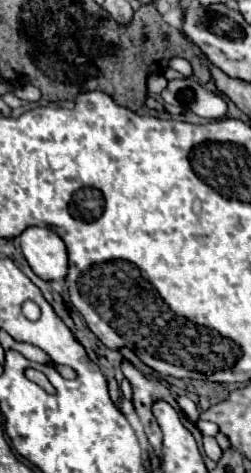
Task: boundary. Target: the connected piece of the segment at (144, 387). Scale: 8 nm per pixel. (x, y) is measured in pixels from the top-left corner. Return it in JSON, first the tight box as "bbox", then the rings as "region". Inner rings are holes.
{"bbox":[121,360,201,456],"region":[[[123,360],[121,362],[121,370],[125,374],[125,378],[131,382],[131,388],[133,388],[133,406],[137,410],[137,416],[145,428],[145,434],[151,442],[151,446],[155,448],[155,454],[159,456],[159,430],[157,430],[157,422],[155,422],[155,416],[151,412],[151,404],[155,400],[165,400],[169,402],[179,414],[181,414],[181,420],[183,424],[193,432],[195,440],[201,442],[201,430],[185,416],[185,412],[179,408],[179,404],[175,402],[175,398],[171,396],[169,388],[163,386],[159,380],[149,380],[145,378],[145,374],[141,374],[139,370],[135,370],[135,366],[129,362],[129,360]]]}

